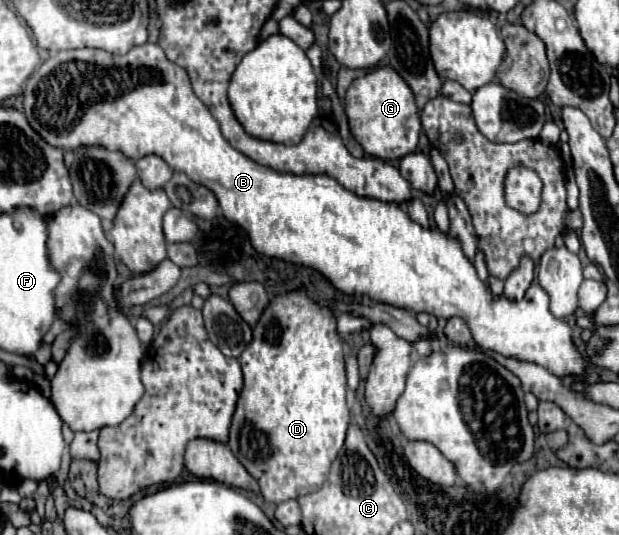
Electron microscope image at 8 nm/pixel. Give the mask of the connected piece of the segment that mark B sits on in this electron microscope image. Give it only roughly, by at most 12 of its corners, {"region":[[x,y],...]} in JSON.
{"region":[[147,42],[51,54],[47,144],[161,156],[263,256],[461,316],[485,350],[583,374],[533,282],[493,300],[459,242],[225,140]]}

